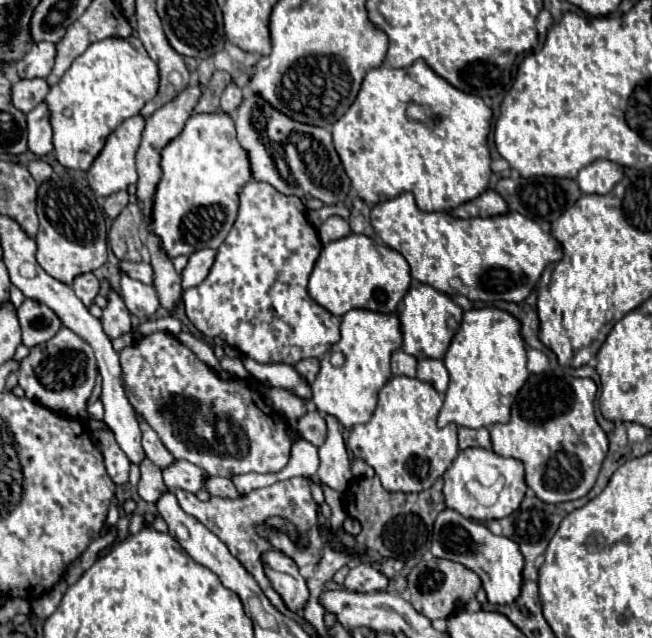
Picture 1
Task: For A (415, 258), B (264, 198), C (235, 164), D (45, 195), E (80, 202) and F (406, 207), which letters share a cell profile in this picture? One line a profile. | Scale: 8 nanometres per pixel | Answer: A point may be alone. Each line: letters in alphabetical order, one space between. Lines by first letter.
A F
B
C
D E

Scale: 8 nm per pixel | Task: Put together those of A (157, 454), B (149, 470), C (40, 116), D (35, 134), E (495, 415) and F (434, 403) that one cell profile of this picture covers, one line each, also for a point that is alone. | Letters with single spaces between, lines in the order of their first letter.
A
B
C D
E
F

